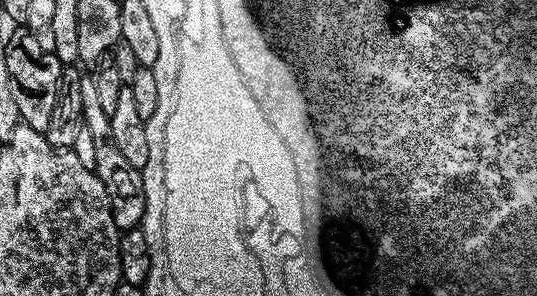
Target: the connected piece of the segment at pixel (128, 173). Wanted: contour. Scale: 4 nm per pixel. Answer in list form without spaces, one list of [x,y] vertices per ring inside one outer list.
[[[87,74],[83,78],[80,77],[79,87],[83,98],[83,110],[81,111],[83,126],[91,130],[91,138],[95,141],[93,171],[103,182],[103,186],[107,186],[107,194],[111,198],[111,214],[115,214],[115,226],[121,233],[129,232],[132,228],[140,228],[145,209],[141,170],[131,166],[131,162],[127,162],[127,158],[123,158],[119,146],[115,146],[115,138],[111,138],[111,118],[107,114],[107,110],[103,110],[93,76]]]

